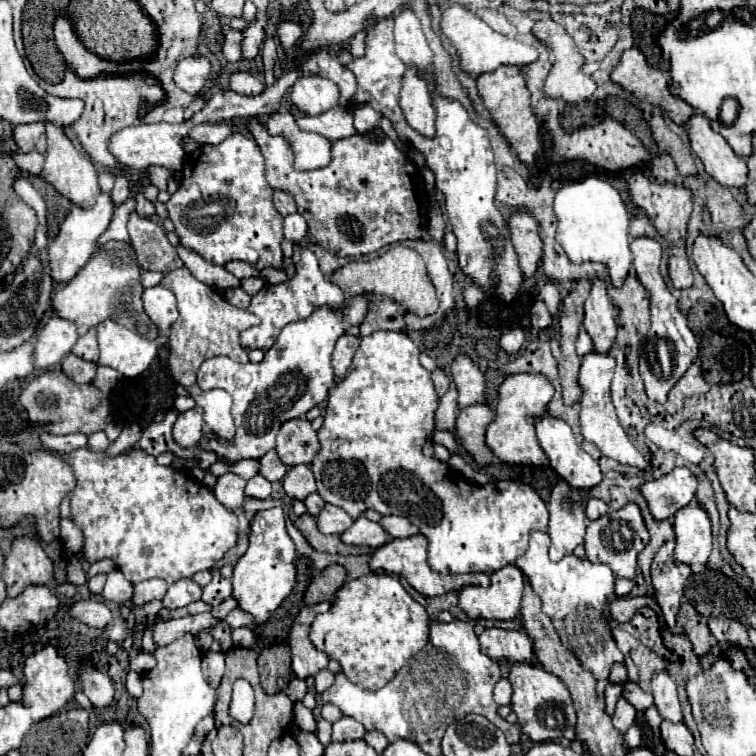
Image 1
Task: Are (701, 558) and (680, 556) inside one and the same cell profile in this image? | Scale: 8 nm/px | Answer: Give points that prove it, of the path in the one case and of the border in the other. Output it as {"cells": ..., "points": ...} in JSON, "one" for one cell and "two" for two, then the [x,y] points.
{"cells":"one","points":[[702,544]]}

